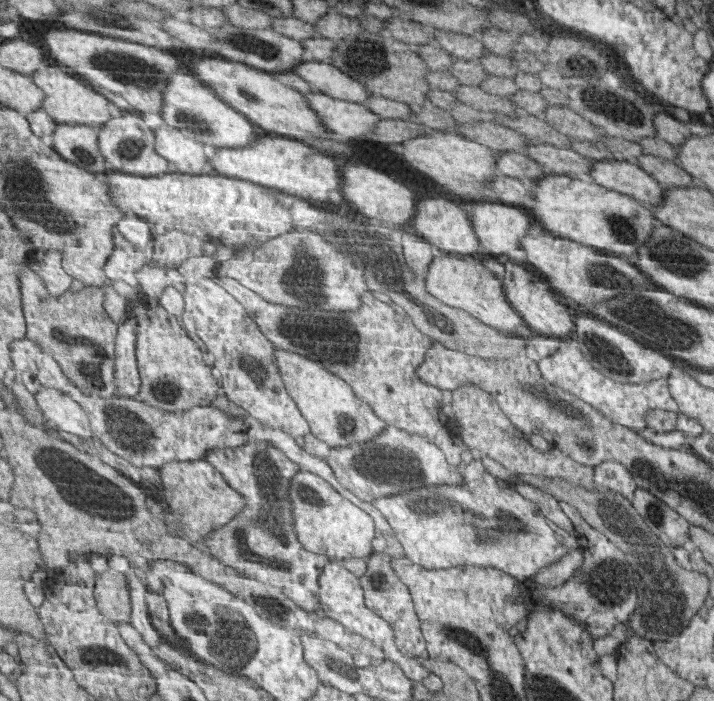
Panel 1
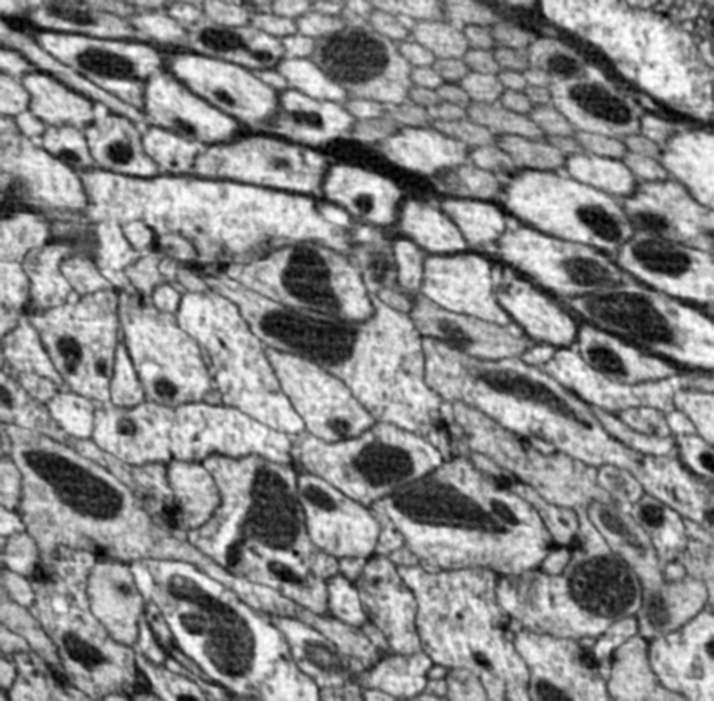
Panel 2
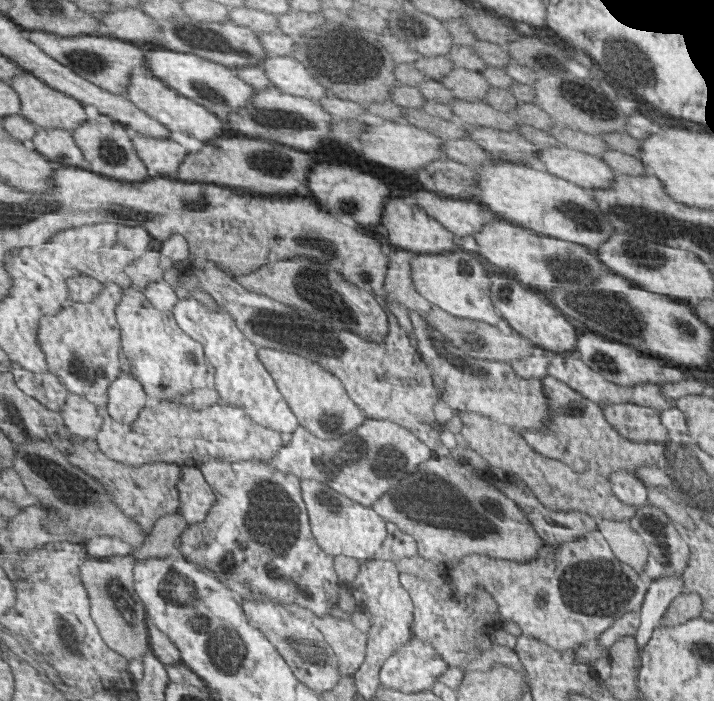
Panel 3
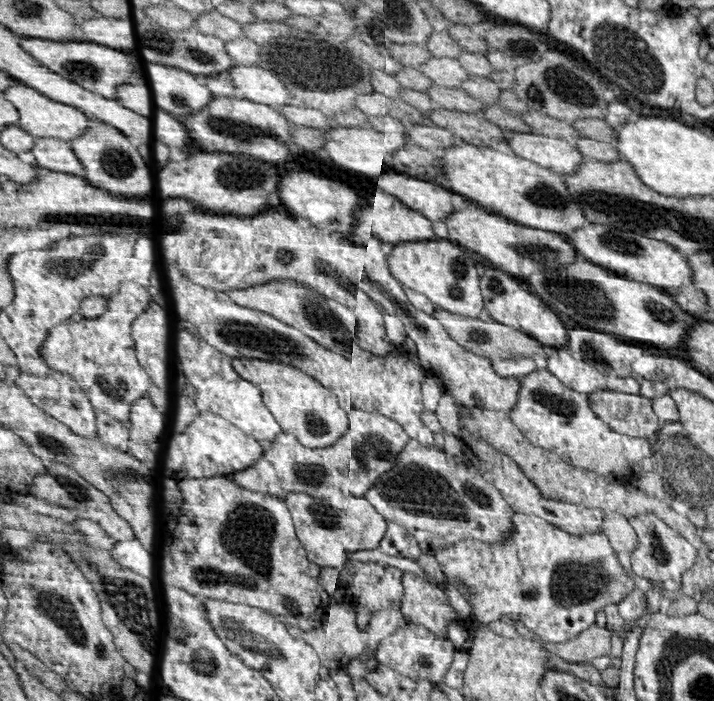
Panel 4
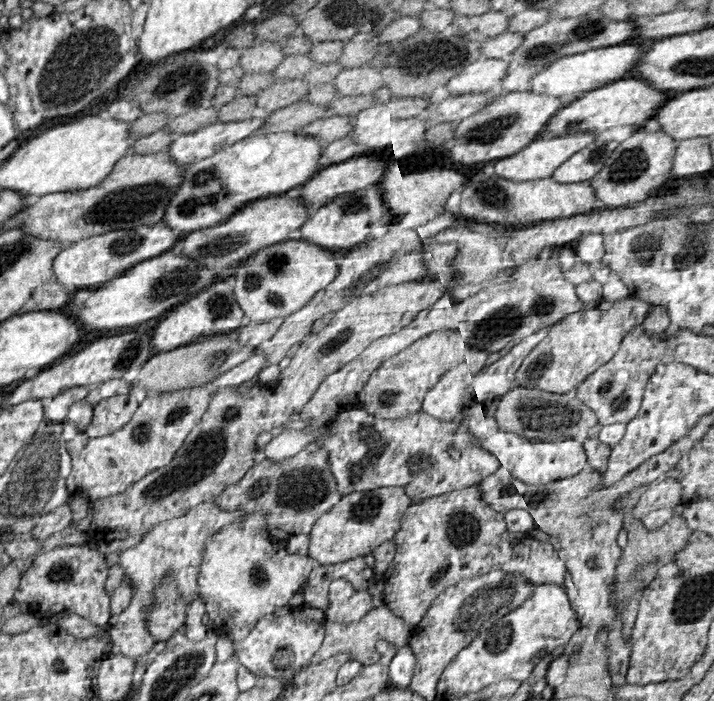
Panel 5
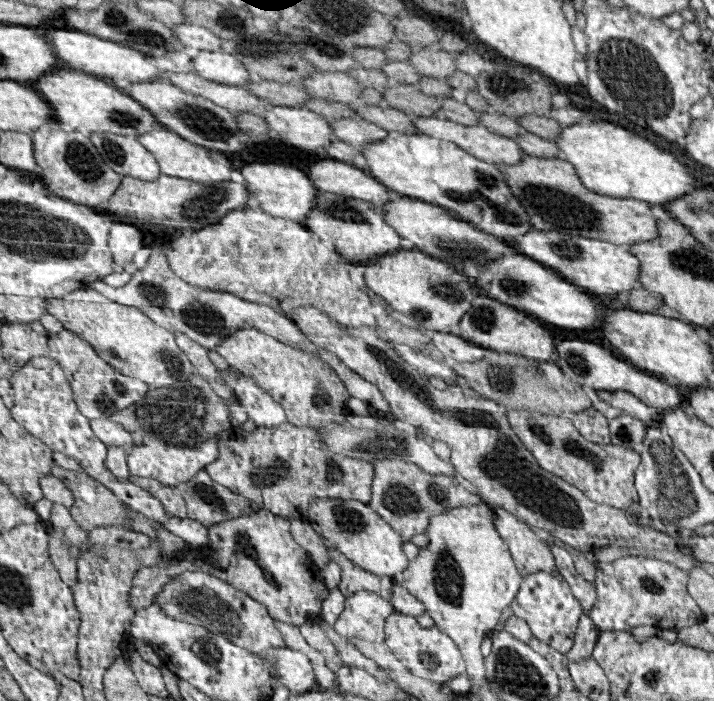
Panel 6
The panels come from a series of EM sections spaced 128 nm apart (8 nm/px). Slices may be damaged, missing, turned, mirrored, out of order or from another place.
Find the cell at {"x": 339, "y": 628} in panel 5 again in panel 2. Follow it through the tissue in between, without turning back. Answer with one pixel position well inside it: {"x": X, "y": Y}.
{"x": 68, "y": 501}

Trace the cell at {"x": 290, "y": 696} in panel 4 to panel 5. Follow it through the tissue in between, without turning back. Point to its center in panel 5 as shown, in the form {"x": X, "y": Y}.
{"x": 457, "y": 615}

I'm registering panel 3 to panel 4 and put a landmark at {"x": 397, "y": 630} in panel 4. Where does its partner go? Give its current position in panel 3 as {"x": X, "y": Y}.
{"x": 403, "y": 640}

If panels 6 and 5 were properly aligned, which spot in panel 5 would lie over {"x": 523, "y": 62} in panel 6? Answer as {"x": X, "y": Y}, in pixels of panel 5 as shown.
{"x": 187, "y": 55}

